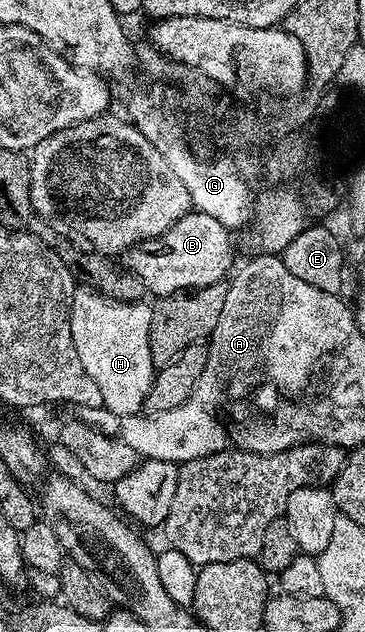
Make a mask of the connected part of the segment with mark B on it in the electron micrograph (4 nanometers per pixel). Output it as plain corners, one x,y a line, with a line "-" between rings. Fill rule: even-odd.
191,212
176,220
168,232
130,247
125,251
124,265
127,270
140,276
140,280
144,280
151,295
169,296
199,290
208,284
223,281
231,273
235,262
234,242
230,238
233,238
231,231
220,224
220,220

